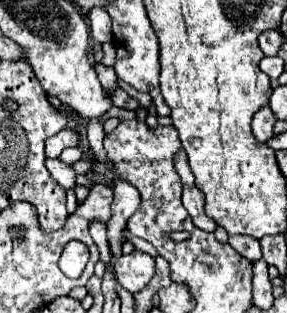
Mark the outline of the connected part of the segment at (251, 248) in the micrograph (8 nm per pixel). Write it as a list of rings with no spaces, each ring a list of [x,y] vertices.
[[[229,236],[229,244],[249,262],[257,262],[261,258],[261,246],[257,240],[251,240],[251,236]]]

